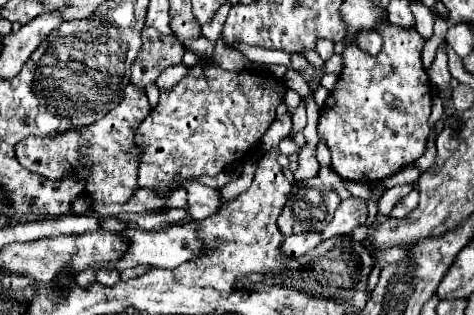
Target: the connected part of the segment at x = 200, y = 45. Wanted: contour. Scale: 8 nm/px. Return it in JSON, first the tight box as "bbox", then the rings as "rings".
{"bbox":[184,37,214,59],"rings":[[[204,37],[194,39],[194,43],[184,43],[184,47],[190,49],[190,51],[194,51],[194,53],[198,53],[202,59],[208,59],[214,53],[214,43],[210,43]]]}

